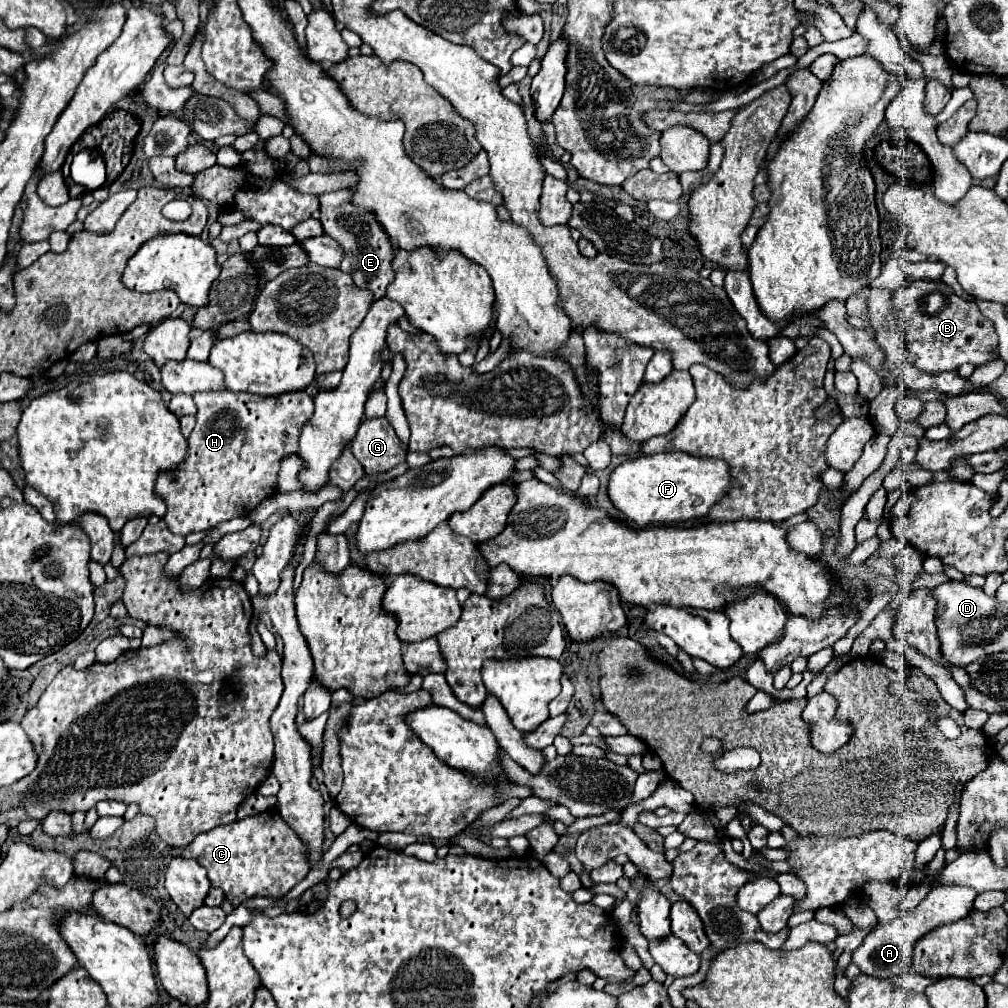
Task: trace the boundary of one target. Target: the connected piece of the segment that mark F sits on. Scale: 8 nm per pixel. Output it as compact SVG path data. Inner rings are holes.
M688 453L640 455L618 465L608 477L608 497L612 505L640 527L700 519L728 489L730 469L722 459L702 459Z

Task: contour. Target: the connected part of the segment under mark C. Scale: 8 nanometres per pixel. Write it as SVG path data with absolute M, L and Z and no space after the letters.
M276 809L202 833L180 851L180 857L196 859L208 871L212 887L220 887L232 907L250 897L282 897L310 871L300 837L284 823Z

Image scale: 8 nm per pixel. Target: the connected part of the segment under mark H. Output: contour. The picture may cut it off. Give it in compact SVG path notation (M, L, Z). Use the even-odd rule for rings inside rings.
M198 391L194 393L194 403L198 413L196 427L188 437L190 455L174 475L164 473L156 483L156 493L162 495L168 505L164 521L172 533L182 537L192 531L208 531L210 527L234 517L248 517L254 507L258 507L266 497L274 495L280 461L284 457L298 455L298 435L302 431L302 423L314 415L314 401L306 391L278 397L258 397L252 393L232 391Z

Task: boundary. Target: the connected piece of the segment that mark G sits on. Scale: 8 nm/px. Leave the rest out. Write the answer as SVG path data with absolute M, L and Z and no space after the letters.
M380 417L366 419L362 427L358 427L358 435L352 443L352 453L362 463L366 475L378 475L404 461L408 445L398 439L388 419Z

